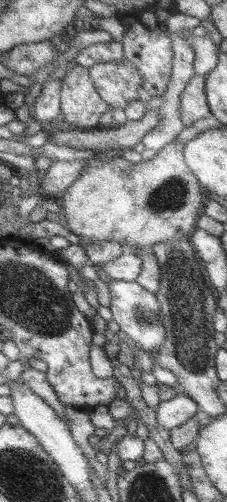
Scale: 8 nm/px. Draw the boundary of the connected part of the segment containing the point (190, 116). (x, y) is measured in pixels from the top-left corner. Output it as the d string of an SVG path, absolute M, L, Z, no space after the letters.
M196 75L186 85L181 97L181 121L186 127L203 120L211 115L207 103L206 78L204 75Z

